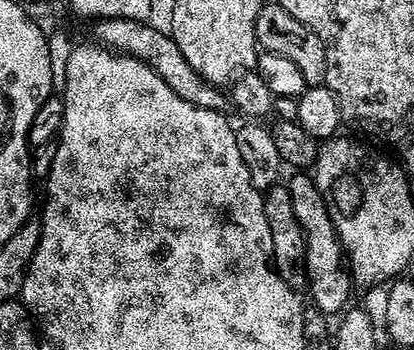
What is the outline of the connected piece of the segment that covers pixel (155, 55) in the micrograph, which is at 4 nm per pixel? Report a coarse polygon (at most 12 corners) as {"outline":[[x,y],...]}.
{"outline":[[96,20],[94,40],[143,61],[185,103],[228,112],[175,40],[151,23]]}

